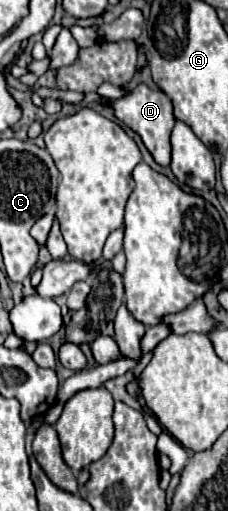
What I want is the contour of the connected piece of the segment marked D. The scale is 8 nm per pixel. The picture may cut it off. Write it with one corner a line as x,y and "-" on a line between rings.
138,84
132,92
122,96
120,100
114,100
112,106
114,106
116,118
140,134
144,146
150,150
154,160
160,166
168,166
170,164
170,132
174,128
172,100
162,90
152,90
146,84

